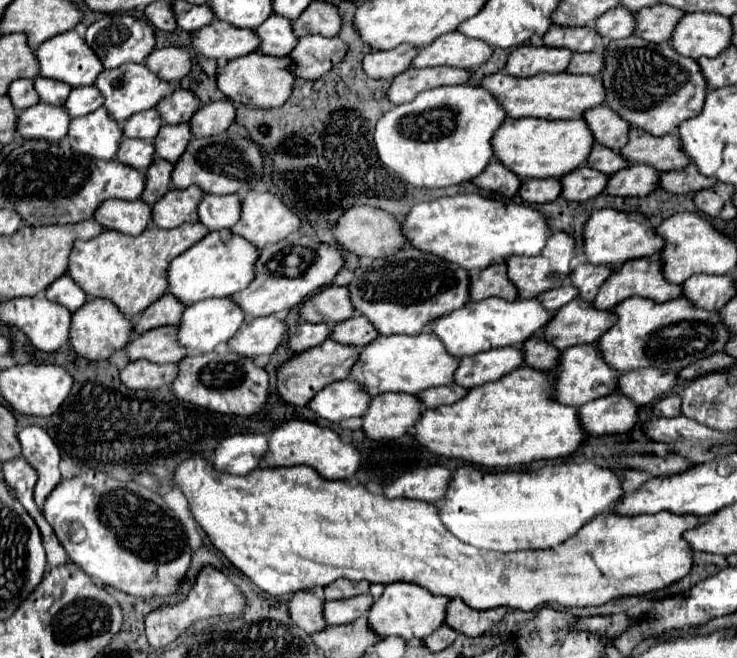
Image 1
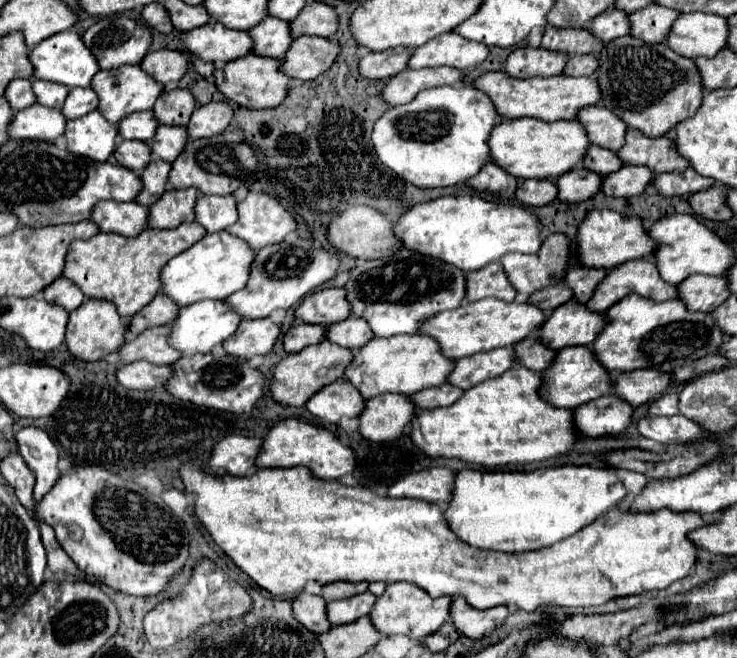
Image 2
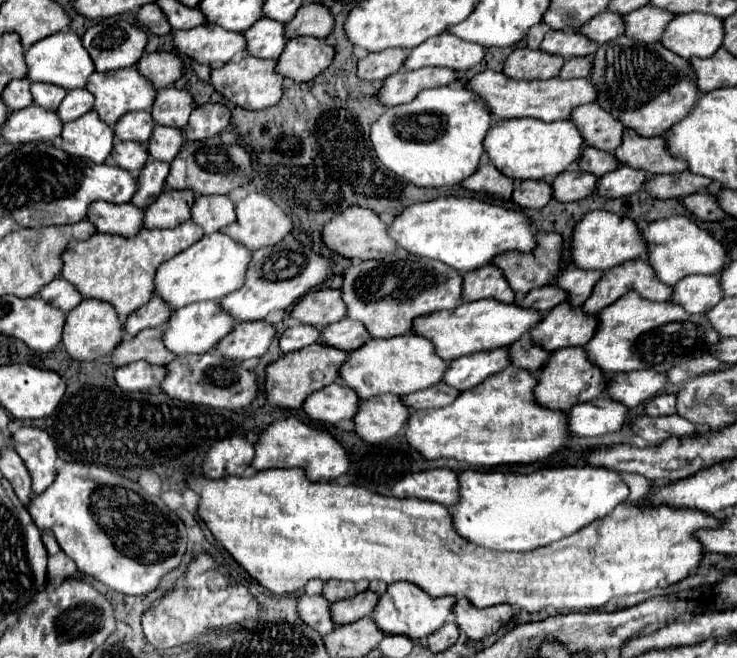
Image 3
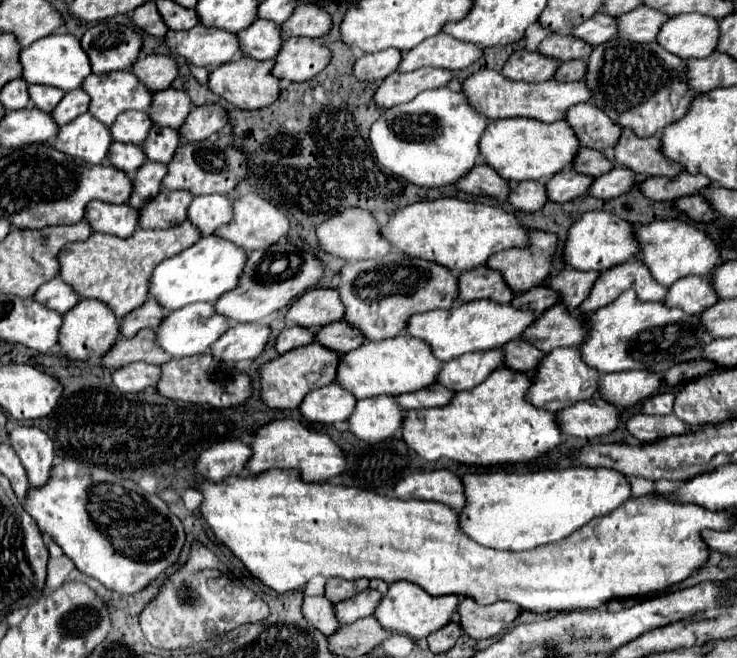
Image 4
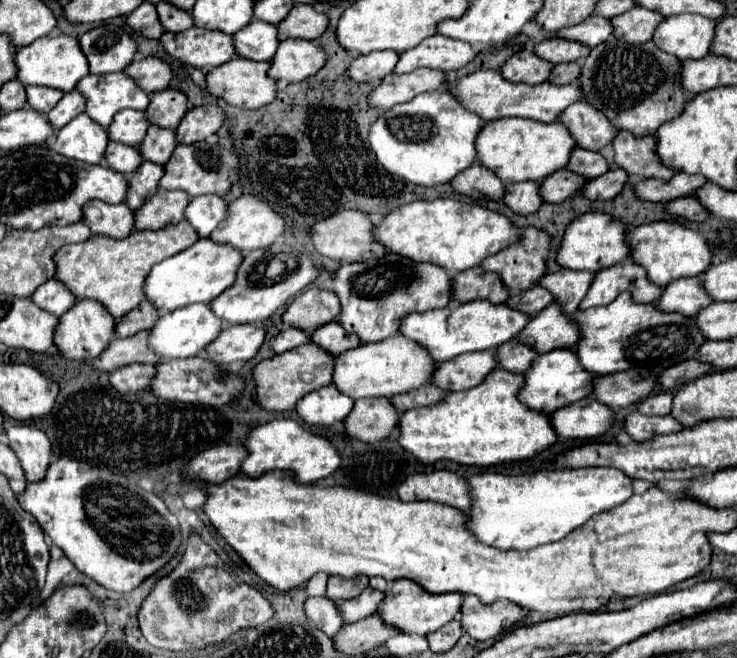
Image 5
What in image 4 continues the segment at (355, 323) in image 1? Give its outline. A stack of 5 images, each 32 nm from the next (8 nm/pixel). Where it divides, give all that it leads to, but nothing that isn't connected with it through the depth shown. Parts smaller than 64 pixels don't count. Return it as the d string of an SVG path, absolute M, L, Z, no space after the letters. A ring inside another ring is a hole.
M334 322L334 324L322 326L316 332L316 342L322 344L324 348L332 348L334 352L344 354L348 350L358 348L364 342L364 338L356 328L348 326L346 322Z

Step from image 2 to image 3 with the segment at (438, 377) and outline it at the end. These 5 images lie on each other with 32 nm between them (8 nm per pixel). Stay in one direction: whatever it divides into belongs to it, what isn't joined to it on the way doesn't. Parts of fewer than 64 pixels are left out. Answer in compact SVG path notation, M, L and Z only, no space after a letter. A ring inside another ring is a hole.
M400 334L386 340L372 338L358 350L348 352L348 360L340 370L340 378L360 396L360 400L368 400L378 394L404 396L438 384L446 366L448 364L436 356L430 340L416 334Z

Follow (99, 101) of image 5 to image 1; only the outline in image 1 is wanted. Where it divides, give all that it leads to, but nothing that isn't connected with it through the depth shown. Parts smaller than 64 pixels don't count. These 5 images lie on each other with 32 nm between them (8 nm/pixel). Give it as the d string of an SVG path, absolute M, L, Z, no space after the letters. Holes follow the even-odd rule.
M124 64L120 68L114 68L114 70L104 70L100 72L100 76L96 78L96 84L94 84L102 98L104 98L104 104L102 108L106 108L106 112L118 122L122 124L126 118L130 118L132 114L136 112L144 112L144 110L150 110L156 106L156 102L164 96L168 96L174 86L170 82L164 82L160 80L156 74L152 74L144 64Z

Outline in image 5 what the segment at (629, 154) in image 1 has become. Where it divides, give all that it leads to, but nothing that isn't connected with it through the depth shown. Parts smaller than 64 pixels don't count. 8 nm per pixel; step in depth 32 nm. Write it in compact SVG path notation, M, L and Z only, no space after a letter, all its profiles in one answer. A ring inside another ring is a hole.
M618 132L612 142L616 152L616 166L626 170L632 178L662 178L670 180L674 176L672 170L660 164L656 158L656 138L636 138L630 132Z

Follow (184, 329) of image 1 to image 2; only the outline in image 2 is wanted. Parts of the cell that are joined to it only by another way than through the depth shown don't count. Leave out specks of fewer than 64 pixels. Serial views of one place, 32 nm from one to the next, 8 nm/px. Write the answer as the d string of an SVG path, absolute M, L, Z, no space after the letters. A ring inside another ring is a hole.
M202 300L200 304L190 304L188 308L180 308L178 316L170 324L168 344L176 348L180 354L198 354L198 352L210 352L216 344L224 342L232 332L238 328L240 316L232 312L222 300Z

